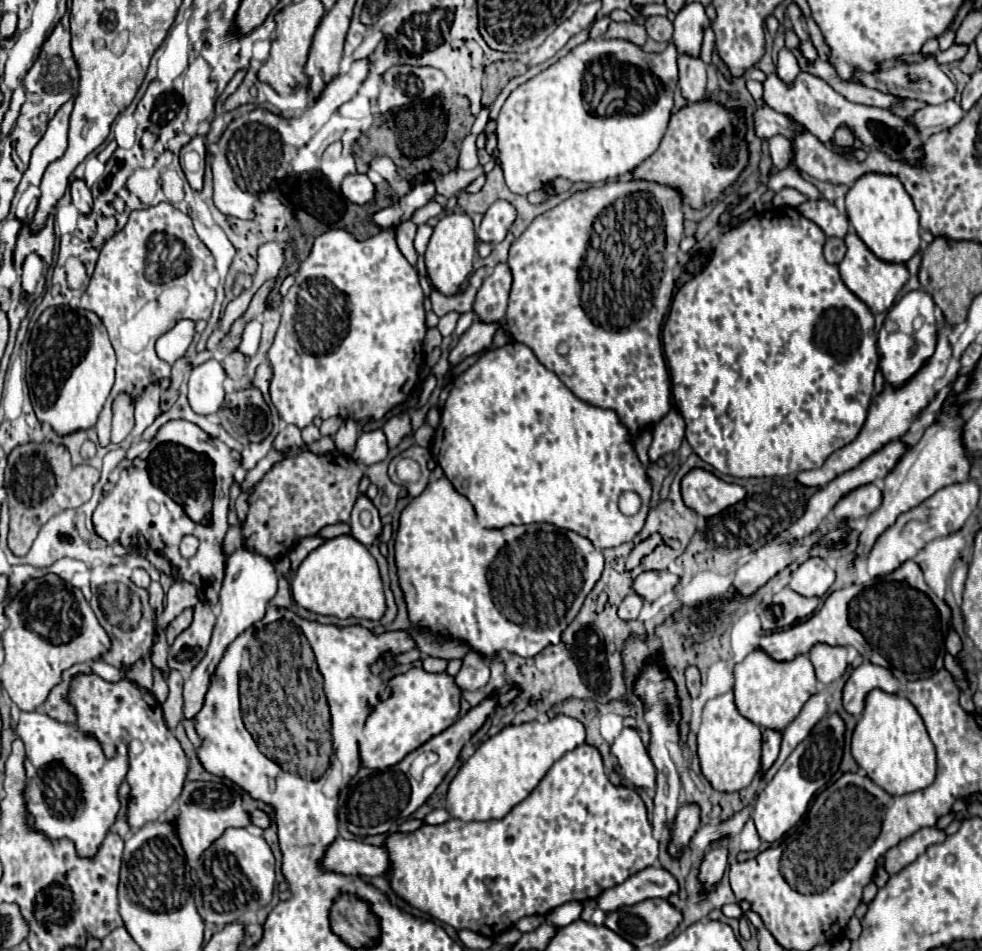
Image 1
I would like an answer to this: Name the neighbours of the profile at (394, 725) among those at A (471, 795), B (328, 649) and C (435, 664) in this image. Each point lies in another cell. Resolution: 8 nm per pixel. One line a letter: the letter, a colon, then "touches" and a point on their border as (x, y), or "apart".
A: apart
B: touches (365, 719)
C: touches (430, 671)

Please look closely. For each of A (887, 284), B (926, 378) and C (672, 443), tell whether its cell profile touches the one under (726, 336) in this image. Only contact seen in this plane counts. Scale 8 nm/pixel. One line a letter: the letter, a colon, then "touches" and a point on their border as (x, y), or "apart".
A: touches (852, 292)
B: touches (843, 445)
C: touches (682, 419)

